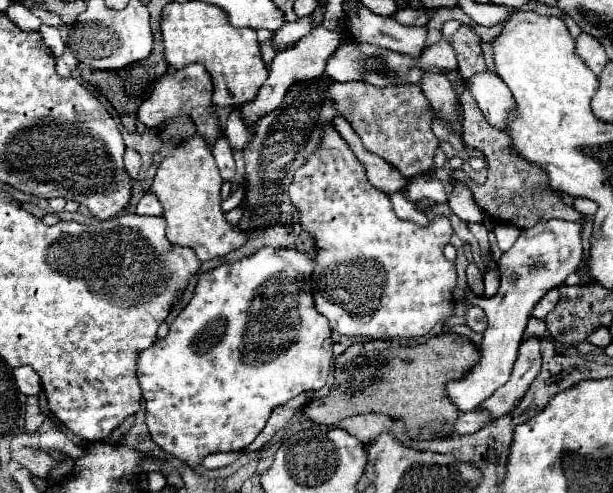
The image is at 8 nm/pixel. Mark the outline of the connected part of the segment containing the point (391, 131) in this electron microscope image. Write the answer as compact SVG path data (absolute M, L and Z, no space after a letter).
M334 82L331 99L361 137L363 147L369 153L379 155L407 177L435 173L433 157L439 147L439 139L431 129L432 106L420 85L378 87L367 82Z

